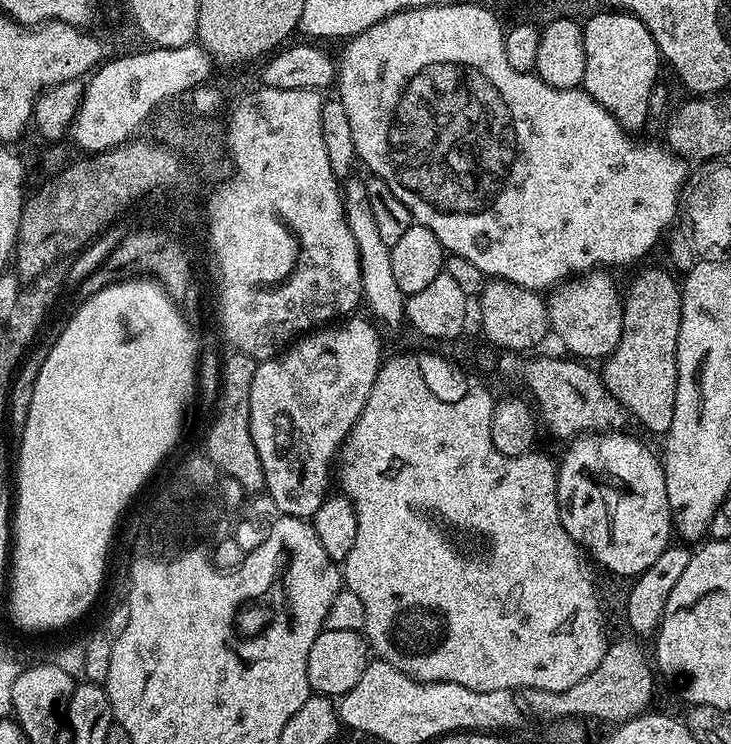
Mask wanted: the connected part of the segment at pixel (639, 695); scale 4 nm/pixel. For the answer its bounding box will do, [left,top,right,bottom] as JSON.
[518,640,654,726]

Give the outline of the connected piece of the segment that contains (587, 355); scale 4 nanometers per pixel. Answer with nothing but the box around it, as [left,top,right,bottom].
[547,270,624,362]

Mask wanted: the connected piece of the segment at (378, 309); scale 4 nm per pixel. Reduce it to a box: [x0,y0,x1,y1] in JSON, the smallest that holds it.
[343,178,405,328]

